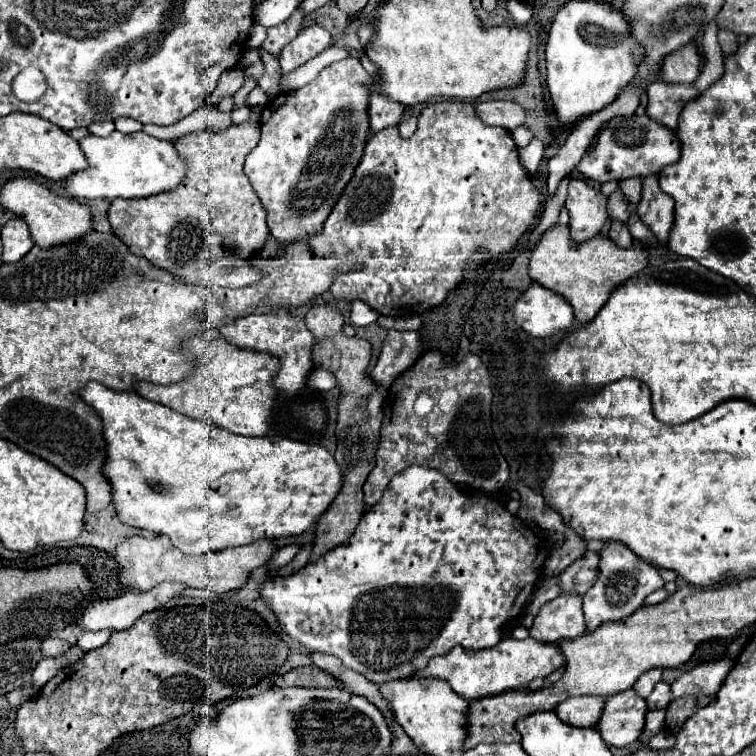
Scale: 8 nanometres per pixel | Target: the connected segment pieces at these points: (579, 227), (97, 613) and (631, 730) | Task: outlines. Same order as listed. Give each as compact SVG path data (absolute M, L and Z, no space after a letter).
M571 179L565 207L569 211L569 229L575 243L593 239L609 219L607 197L581 179Z
M165 581L165 583L159 583L155 589L149 589L149 591L143 591L143 593L133 593L133 591L127 591L115 599L103 599L103 601L95 601L91 603L81 619L77 621L79 627L83 627L85 631L99 631L99 629L111 629L111 631L121 631L121 629L129 629L143 613L151 613L155 611L159 605L167 603L169 599L173 597L179 597L183 593L187 585L185 583L175 583L175 581Z
M633 689L607 697L597 729L609 747L627 747L643 731L647 701Z

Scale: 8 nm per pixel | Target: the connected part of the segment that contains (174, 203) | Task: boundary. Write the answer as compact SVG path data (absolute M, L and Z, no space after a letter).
M249 121L233 125L221 133L197 131L177 139L177 151L189 165L189 173L181 183L181 189L159 193L145 201L113 201L107 215L115 235L133 255L145 257L153 267L165 269L185 283L203 287L245 287L255 283L263 273L251 265L251 257L261 251L269 231L265 209L261 201L257 201L257 193L253 193L249 179L245 177L243 163L255 149L257 141L259 125Z

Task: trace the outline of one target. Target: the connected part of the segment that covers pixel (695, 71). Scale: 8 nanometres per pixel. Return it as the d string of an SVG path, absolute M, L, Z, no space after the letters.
M689 41L681 49L669 53L663 61L663 81L667 83L693 83L701 71L699 47Z

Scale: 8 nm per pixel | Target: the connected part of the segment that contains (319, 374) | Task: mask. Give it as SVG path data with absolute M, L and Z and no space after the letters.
M315 369L315 371L309 375L307 385L309 385L311 389L317 389L317 391L331 391L331 389L335 389L337 381L335 381L333 373L329 373L329 371L325 371L325 369Z

